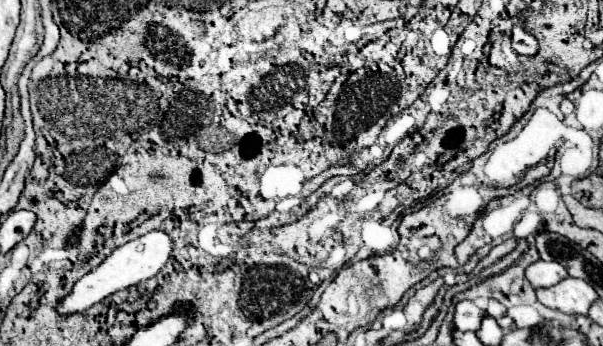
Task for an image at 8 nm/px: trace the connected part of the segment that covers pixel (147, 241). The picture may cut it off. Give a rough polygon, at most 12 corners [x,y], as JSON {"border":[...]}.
{"border":[[162,230],[116,248],[58,304],[62,316],[154,278],[174,242]]}

